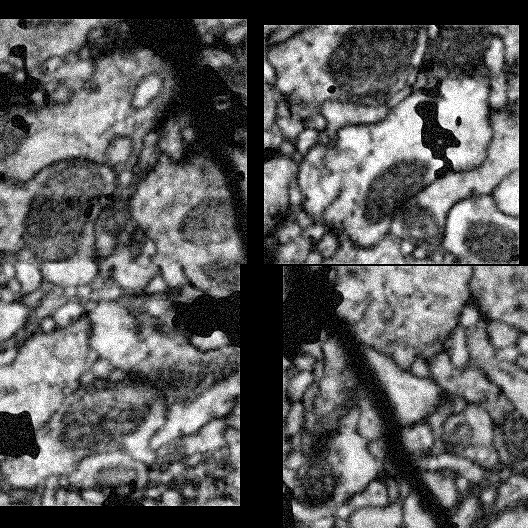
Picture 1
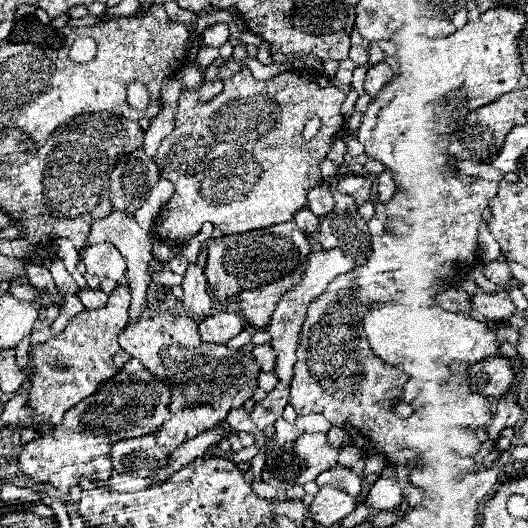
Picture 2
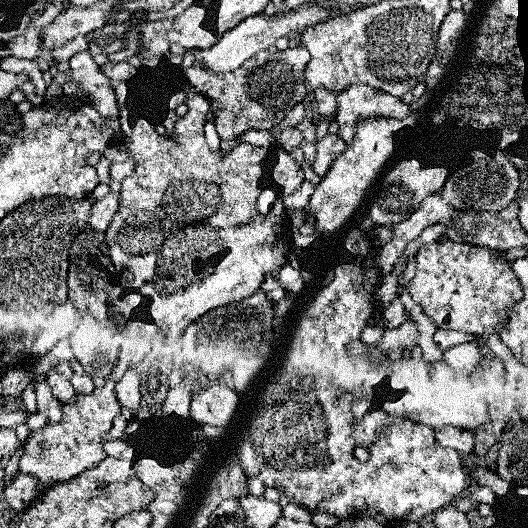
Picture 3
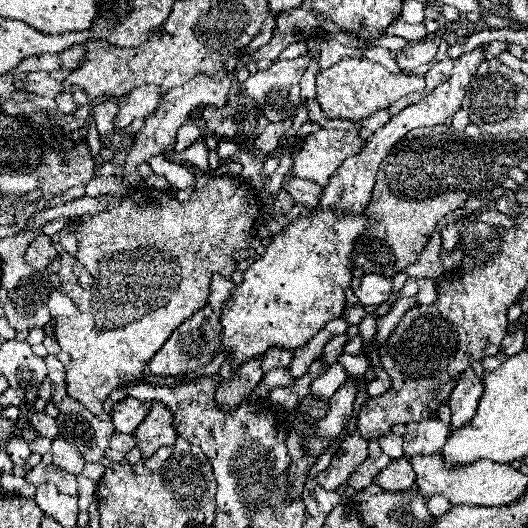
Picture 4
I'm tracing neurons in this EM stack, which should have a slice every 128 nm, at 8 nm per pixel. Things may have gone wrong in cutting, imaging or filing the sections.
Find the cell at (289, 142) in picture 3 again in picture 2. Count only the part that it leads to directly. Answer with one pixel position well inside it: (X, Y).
(297, 17)

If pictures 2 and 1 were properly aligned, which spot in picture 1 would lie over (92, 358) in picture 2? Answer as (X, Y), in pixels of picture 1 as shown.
(60, 375)

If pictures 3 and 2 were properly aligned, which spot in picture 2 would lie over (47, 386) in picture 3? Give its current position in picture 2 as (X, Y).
(59, 300)

